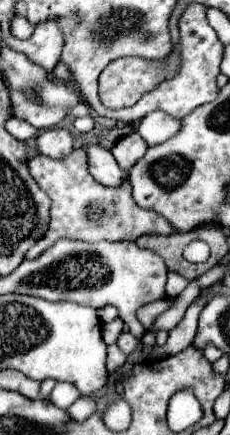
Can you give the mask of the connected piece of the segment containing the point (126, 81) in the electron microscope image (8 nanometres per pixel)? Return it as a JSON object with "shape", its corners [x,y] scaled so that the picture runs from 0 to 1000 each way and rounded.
{"shape":[[[517,133],[500,143],[483,143],[430,175],[430,225],[448,234],[448,244],[483,248],[483,253],[517,253],[517,248],[552,248],[578,244],[630,211],[665,207],[717,175],[752,170],[770,156],[770,133],[735,133],[717,143],[648,143],[622,133]]]}

